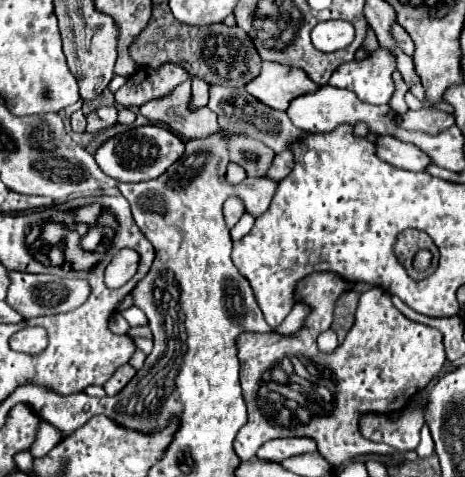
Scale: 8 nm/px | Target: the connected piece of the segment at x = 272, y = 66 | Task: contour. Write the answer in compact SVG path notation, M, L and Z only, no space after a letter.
M264 61L258 77L254 77L254 81L250 81L250 85L246 85L244 89L264 105L286 111L288 103L294 97L312 93L318 89L318 85L310 81L302 69Z

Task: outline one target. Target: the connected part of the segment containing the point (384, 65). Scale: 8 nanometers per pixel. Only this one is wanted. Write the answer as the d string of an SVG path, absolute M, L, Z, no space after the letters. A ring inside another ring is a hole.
M378 47L364 61L350 61L340 65L332 77L330 85L350 89L362 103L384 105L392 97L394 83L392 73L396 71L396 53L386 47Z

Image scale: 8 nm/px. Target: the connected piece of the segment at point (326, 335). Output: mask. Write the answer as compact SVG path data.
M332 329L324 331L320 337L318 337L318 349L324 351L324 353L332 353L332 349L336 347L336 333Z

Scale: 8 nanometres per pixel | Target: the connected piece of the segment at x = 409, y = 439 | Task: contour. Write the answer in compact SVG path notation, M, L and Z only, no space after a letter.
M404 411L398 421L388 421L384 415L368 413L362 415L360 433L374 443L386 443L398 453L414 451L420 443L420 429L424 419L420 411Z

